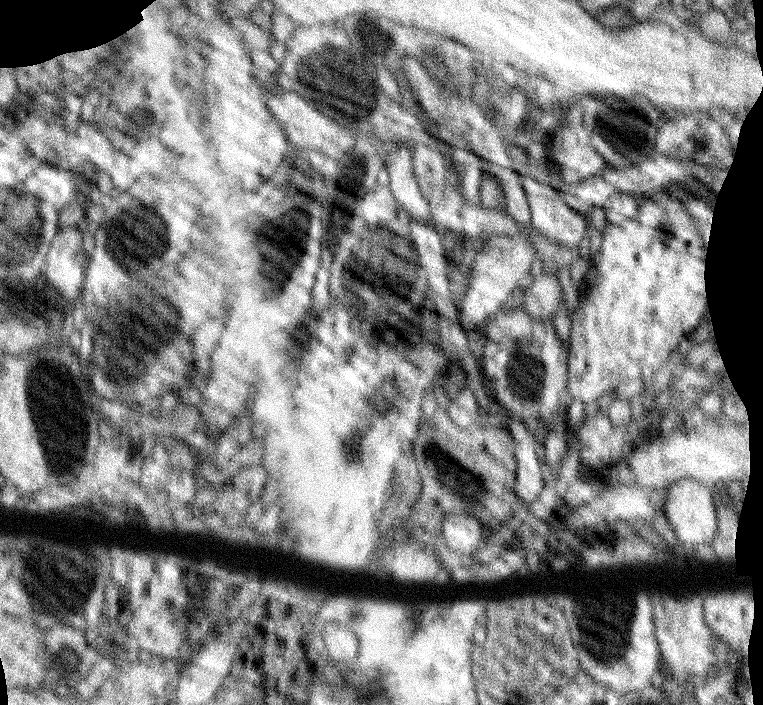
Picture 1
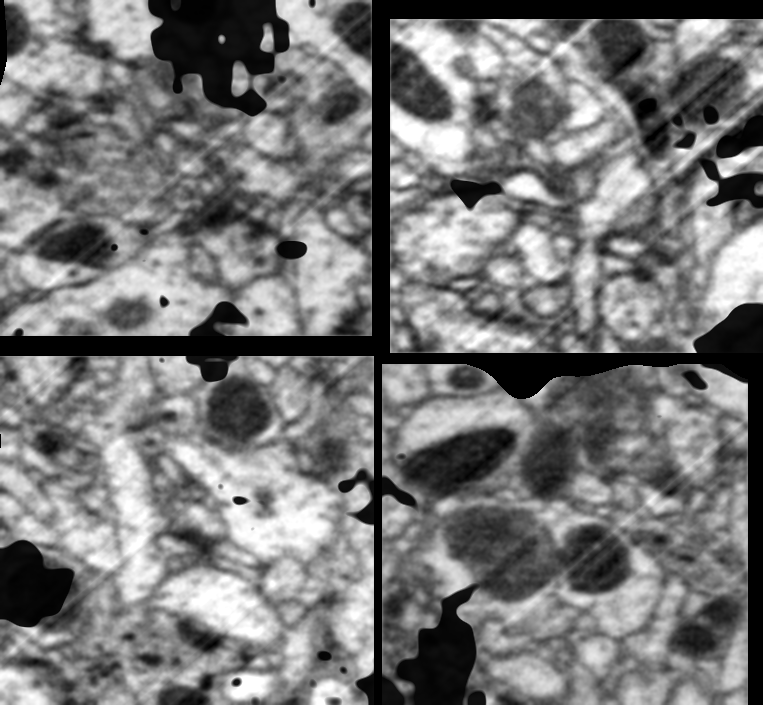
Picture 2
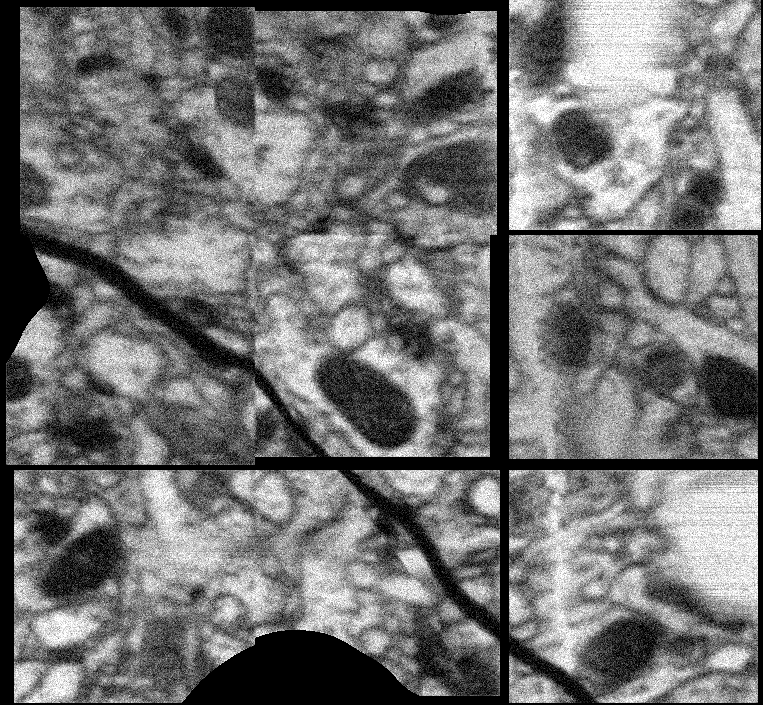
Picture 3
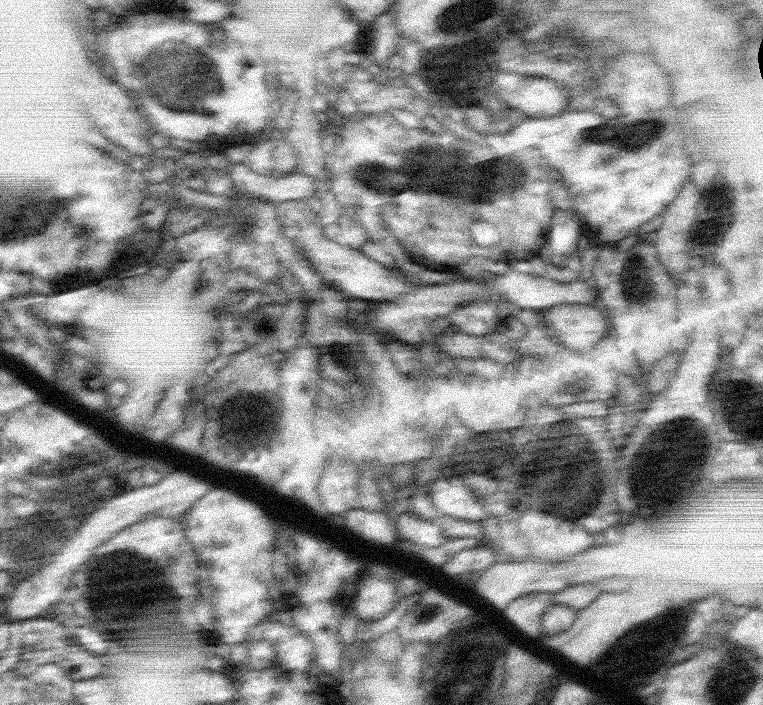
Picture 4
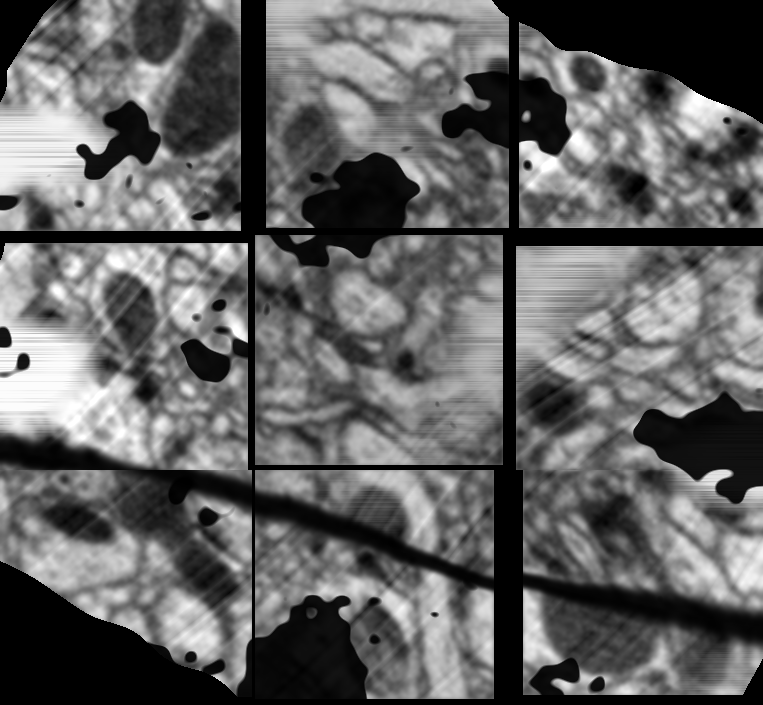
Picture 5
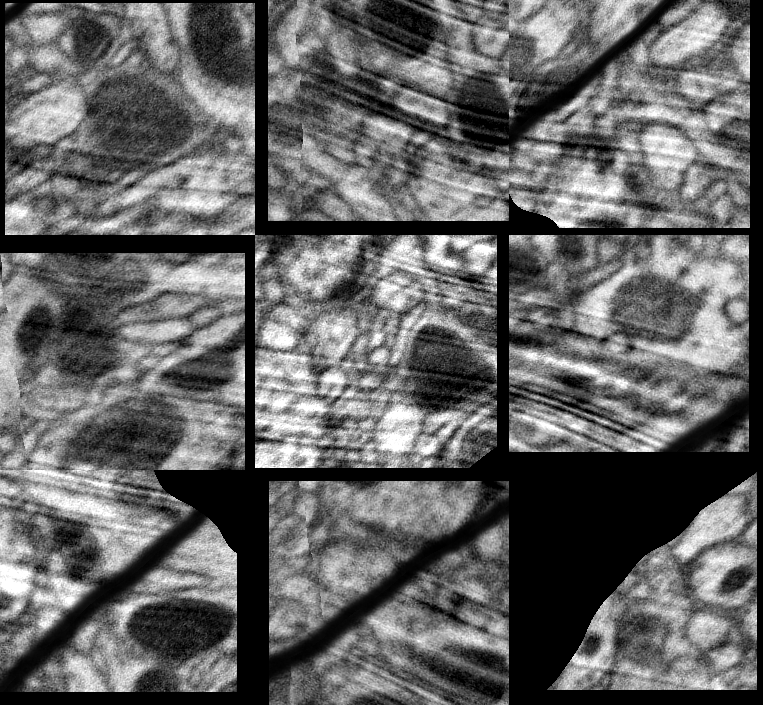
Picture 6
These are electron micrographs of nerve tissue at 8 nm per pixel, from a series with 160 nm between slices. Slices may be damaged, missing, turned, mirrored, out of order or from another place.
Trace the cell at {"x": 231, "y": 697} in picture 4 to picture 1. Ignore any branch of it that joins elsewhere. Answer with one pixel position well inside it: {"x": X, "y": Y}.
{"x": 690, "y": 508}

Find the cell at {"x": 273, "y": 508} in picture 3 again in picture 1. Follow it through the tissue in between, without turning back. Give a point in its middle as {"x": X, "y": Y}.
{"x": 464, "y": 532}

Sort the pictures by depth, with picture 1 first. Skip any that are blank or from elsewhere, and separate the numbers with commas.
1, 2, 3, 6, 4, 5

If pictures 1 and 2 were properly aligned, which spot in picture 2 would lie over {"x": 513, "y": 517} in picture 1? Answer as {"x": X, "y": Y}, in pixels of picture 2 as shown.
{"x": 276, "y": 176}

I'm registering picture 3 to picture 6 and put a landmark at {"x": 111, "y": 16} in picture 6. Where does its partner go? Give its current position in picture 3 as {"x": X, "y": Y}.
{"x": 595, "y": 350}

